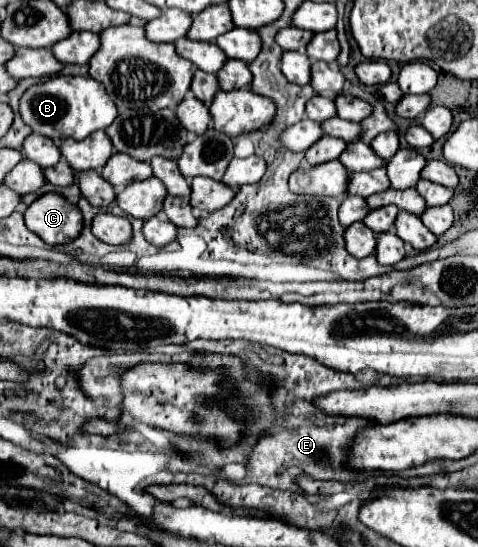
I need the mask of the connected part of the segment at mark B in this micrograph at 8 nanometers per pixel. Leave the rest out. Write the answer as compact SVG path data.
M55 75L43 83L31 85L19 99L21 119L43 137L51 137L55 143L67 137L77 141L85 139L97 129L105 129L117 117L117 107L105 93L103 83L91 77L73 77L73 75Z

